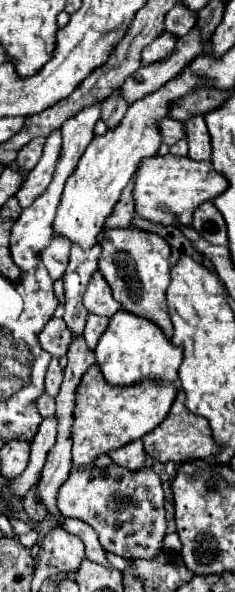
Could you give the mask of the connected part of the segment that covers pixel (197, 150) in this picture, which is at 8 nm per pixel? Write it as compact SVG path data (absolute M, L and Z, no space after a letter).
M192 117L192 121L184 123L186 139L188 139L188 149L190 157L194 161L208 161L212 147L210 147L210 135L204 123L204 117Z

